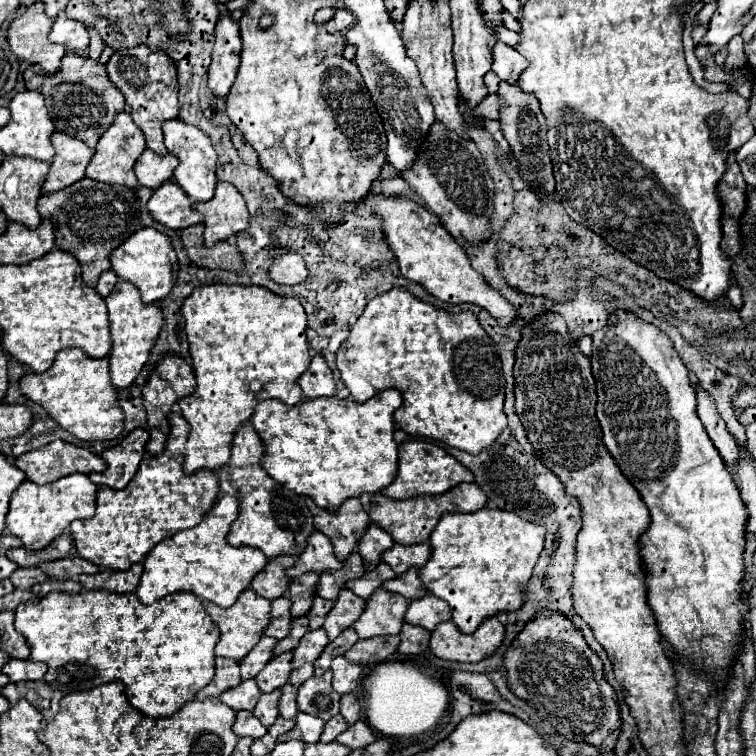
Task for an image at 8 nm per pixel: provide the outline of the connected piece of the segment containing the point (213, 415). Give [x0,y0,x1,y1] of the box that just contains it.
[178,284,312,474]

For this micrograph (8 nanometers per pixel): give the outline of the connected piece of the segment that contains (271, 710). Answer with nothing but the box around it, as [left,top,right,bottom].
[252,690,282,726]

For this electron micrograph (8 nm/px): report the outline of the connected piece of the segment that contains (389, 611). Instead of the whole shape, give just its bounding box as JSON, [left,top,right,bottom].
[354,588,408,640]

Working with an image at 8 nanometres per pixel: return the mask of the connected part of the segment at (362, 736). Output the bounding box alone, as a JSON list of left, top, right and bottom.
[336,720,376,750]

